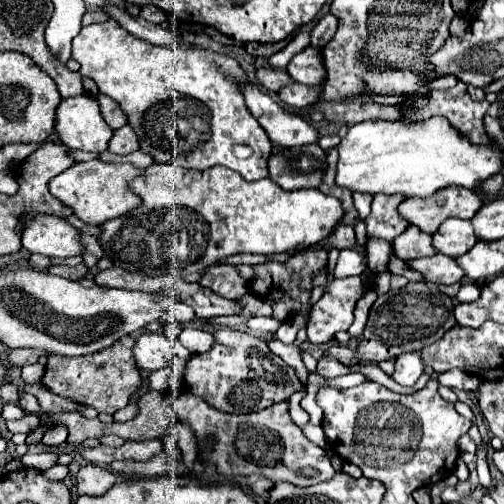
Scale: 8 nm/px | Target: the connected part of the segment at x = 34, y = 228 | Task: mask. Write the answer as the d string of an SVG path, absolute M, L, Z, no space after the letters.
M26 215L22 223L22 245L30 253L46 257L72 257L82 253L78 229L54 215Z

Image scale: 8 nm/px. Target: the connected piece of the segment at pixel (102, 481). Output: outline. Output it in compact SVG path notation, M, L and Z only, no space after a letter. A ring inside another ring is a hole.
M84 465L76 475L76 489L78 495L90 495L100 497L102 493L110 491L116 483L116 475L104 467L98 465Z

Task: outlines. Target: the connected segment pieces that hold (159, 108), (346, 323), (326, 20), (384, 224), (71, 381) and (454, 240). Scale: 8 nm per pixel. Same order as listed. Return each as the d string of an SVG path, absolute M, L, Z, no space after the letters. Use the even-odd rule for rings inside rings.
M112 17L106 23L82 27L82 31L72 41L72 57L80 63L80 73L92 79L104 95L112 97L122 107L122 111L128 115L128 125L140 139L140 151L148 153L156 163L176 163L180 167L198 171L222 165L240 173L246 181L264 179L268 175L266 161L270 157L272 143L260 123L246 109L244 97L236 89L236 81L248 81L248 77L232 57L202 47L156 47L128 33ZM164 127L168 145L152 145L150 137L164 137Z
M360 277L334 279L332 287L314 303L310 313L310 342L324 344L338 331L348 331L354 321L354 305L364 295L366 283Z
M330 13L324 15L324 17L318 21L318 25L314 25L314 29L312 29L312 33L310 33L310 45L316 47L316 49L320 49L322 45L326 45L326 41L330 41L330 37L334 35L334 29L338 27L336 21L338 21L338 19L334 19Z
M374 195L372 211L366 219L368 237L394 241L394 237L398 237L408 227L408 221L402 221L402 217L398 217L398 211L396 211L396 207L402 199L404 197Z
M126 335L112 347L86 355L86 357L48 355L42 385L60 397L68 397L80 405L94 407L98 413L114 415L118 409L128 405L130 395L136 393L142 381L140 371L136 369L134 359L132 359L132 347L134 347L134 339Z
M446 219L440 229L432 235L432 247L448 257L458 257L470 251L476 243L474 229L464 219Z

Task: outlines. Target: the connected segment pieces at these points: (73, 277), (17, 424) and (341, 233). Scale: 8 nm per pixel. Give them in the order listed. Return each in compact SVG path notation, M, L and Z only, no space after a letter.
M84 263L76 265L76 267L66 267L66 265L58 265L58 267L50 267L48 273L52 275L60 275L60 277L66 277L70 281L82 281L88 273L88 267Z
M24 415L22 419L16 421L6 421L6 427L10 433L30 433L40 425L40 417L38 415Z
M338 225L338 229L336 229L334 237L328 237L326 241L320 241L316 247L324 247L324 249L330 249L330 247L338 247L338 249L348 247L348 249L358 251L364 259L368 259L366 247L364 247L364 245L360 245L360 243L356 241L354 229L352 229L350 225Z

